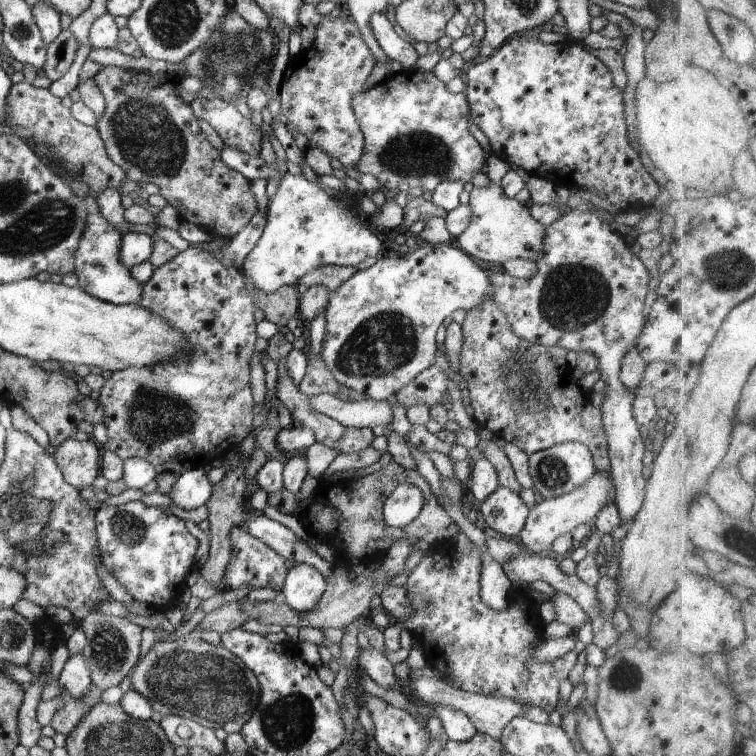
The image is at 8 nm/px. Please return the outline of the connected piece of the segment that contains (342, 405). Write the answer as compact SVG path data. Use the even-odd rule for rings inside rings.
M328 393L310 397L316 412L333 418L338 424L354 428L374 428L391 424L393 400L362 399L345 401Z

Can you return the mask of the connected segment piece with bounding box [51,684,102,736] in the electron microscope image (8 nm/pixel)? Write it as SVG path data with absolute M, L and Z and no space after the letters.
M96 684L90 686L88 694L80 700L72 698L66 690L61 690L62 708L56 712L52 718L51 726L55 732L61 732L64 736L68 736L82 717L96 704L99 703L102 696L102 689Z

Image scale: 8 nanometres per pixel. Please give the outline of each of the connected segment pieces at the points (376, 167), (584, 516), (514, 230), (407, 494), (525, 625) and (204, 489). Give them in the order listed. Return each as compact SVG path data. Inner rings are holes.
M404 69L398 74L387 76L382 82L352 98L352 110L358 119L364 137L364 154L355 169L370 173L386 190L408 192L410 188L434 190L442 180L472 182L474 175L485 171L488 154L470 132L470 104L464 93L453 93L446 83L438 80L431 71Z
M597 471L592 478L586 480L569 493L551 499L540 499L529 510L524 528L517 534L525 550L537 555L548 555L552 543L560 536L571 533L581 524L591 523L593 518L607 505L613 502L615 494L612 476L606 472Z
M490 182L486 187L474 187L470 192L468 204L472 208L472 220L456 240L464 254L476 260L500 265L513 258L530 262L538 260L546 227L532 218L527 204L506 196L503 188L494 182Z
M400 483L383 502L384 522L391 527L404 527L420 514L422 506L424 496L420 488Z
M446 542L428 550L428 556L411 570L403 585L414 612L401 624L402 627L411 632L416 645L423 650L427 664L458 689L512 698L552 712L559 704L560 682L568 678L580 653L572 649L552 662L536 662L532 654L543 640L545 626L538 614L539 605L522 586L515 587L516 592L515 589L512 591L511 597L516 598L509 599L508 608L494 610L486 606L479 595L480 572L482 556L478 546L473 546L468 554L458 552ZM521 589L525 596L522 596Z
M204 467L179 472L178 480L174 482L168 494L170 500L186 511L204 506L213 493L213 484L208 480Z

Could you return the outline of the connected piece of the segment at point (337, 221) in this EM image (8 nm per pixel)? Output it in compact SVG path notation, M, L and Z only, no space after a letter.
M223 146L220 154L222 162L228 168L239 172L249 181L278 179L277 192L271 198L268 210L266 210L267 221L262 236L258 239L256 246L248 252L240 268L243 276L247 277L250 287L258 288L262 292L276 292L284 285L297 286L302 276L315 268L326 265L357 267L368 256L375 257L379 255L380 250L385 248L379 233L373 230L367 221L362 221L352 210L342 206L338 199L332 198L326 190L322 190L318 182L308 181L302 174L292 175L290 172L280 176L278 167L268 165L260 155L250 156L232 146Z

